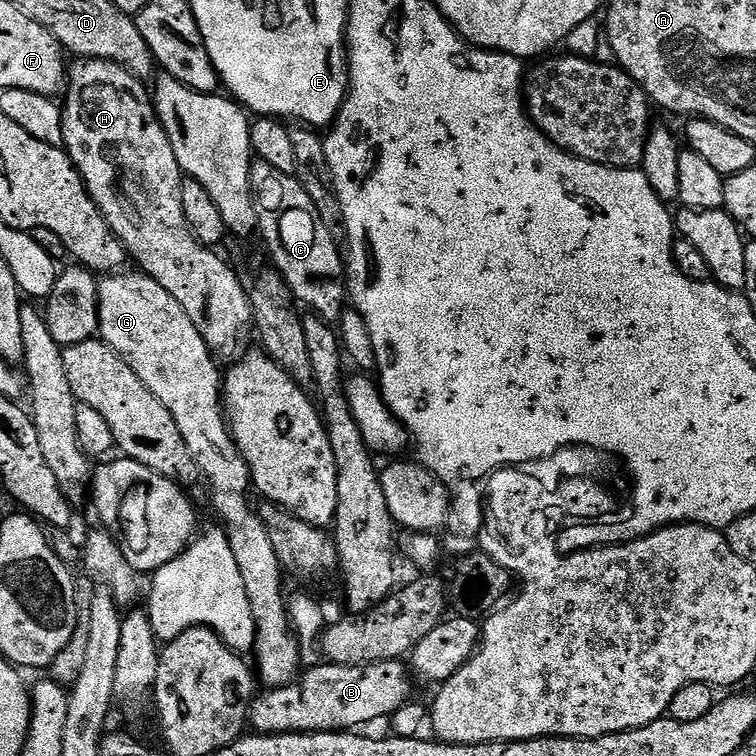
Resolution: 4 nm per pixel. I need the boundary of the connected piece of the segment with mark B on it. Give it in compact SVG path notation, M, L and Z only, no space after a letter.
M403 659L379 660L373 664L323 663L309 672L301 671L290 684L268 688L261 696L259 693L250 709L251 727L256 727L253 729L260 734L356 730L359 724L392 717L413 699L413 677Z

